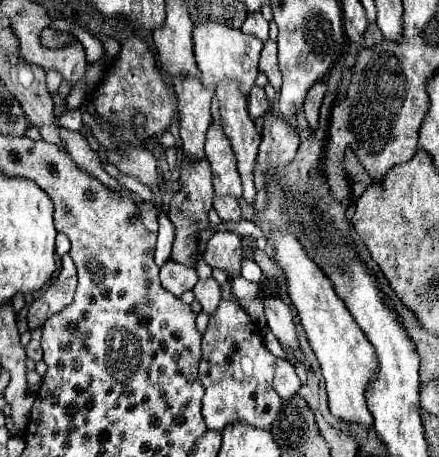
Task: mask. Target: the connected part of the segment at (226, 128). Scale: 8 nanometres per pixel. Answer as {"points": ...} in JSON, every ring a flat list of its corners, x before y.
{"points":[[223,85,223,89,215,91,215,97,211,101,211,115,213,115,213,123,221,125,223,133,227,135,227,139,231,141,233,153,237,157,237,171,241,175,241,183,243,183,243,199,247,203,255,201,255,185,253,185,253,163,257,157,257,147,261,143,261,135,257,133,249,113,247,113,247,103,243,101,243,93,239,93,239,89,235,89,235,85]]}

